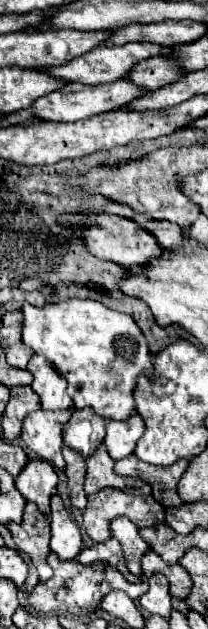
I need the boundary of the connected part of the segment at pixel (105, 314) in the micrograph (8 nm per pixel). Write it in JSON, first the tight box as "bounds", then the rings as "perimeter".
{"bounds":[22,300,152,420],"perimeter":[[[64,300],[58,304],[46,304],[44,308],[24,304],[24,330],[22,340],[36,354],[48,358],[52,366],[68,380],[68,394],[74,400],[74,408],[92,408],[98,416],[106,420],[128,420],[136,412],[134,390],[138,376],[146,374],[152,378],[152,354],[148,350],[142,330],[136,326],[134,318],[116,310],[106,308],[96,300]]]}

